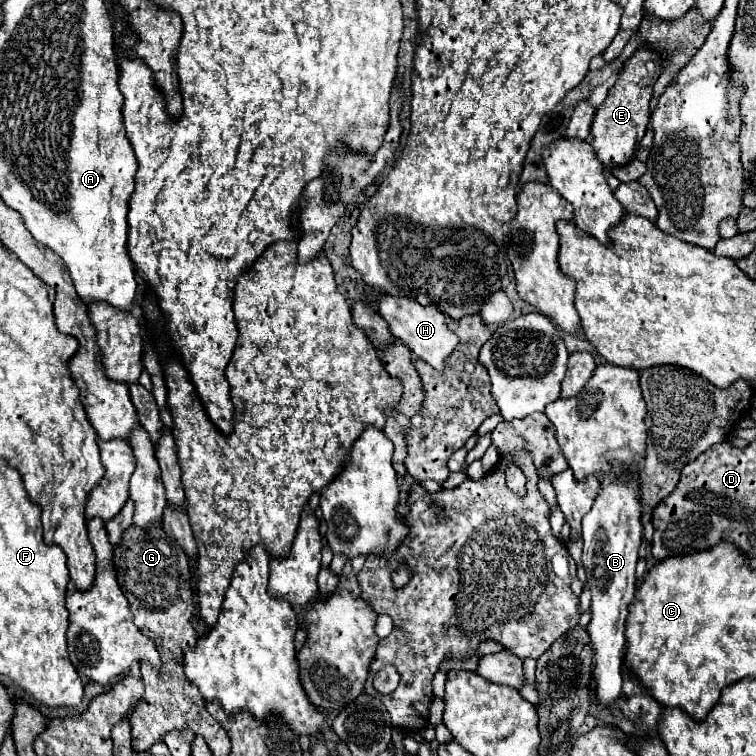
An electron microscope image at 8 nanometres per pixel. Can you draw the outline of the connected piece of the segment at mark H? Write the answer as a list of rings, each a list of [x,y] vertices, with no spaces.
[[[382,295],[380,303],[378,303],[378,311],[380,315],[386,319],[390,333],[400,339],[402,343],[406,343],[410,347],[410,351],[426,361],[428,365],[432,365],[436,371],[444,369],[444,359],[454,351],[458,337],[448,331],[446,325],[446,317],[442,315],[442,311],[438,311],[436,305],[426,305],[422,307],[420,303],[416,303],[416,299],[412,297],[396,297],[396,295]]]

